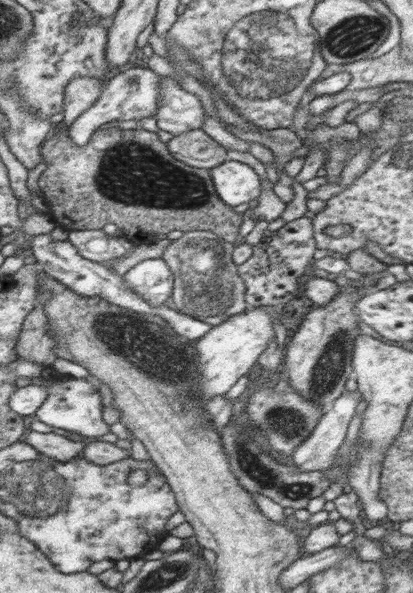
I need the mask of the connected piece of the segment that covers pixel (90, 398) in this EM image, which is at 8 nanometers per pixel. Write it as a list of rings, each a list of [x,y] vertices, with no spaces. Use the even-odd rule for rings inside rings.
[[[57,375],[52,380],[46,380],[42,386],[48,394],[45,403],[39,406],[35,416],[45,425],[75,432],[85,438],[99,438],[111,433],[111,425],[105,423],[102,418],[104,398],[99,393],[97,383],[98,381],[90,375],[81,379]]]

